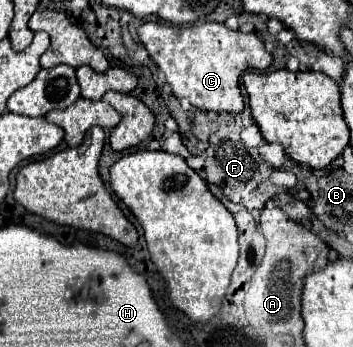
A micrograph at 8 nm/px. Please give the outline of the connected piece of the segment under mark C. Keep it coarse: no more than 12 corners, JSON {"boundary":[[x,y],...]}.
{"boundary":[[143,23],[177,99],[241,113],[239,79],[273,55],[223,23]]}

